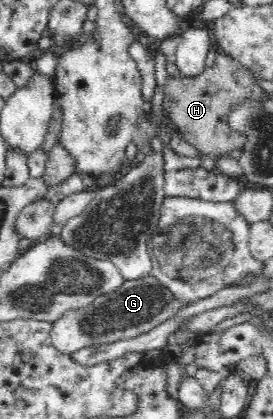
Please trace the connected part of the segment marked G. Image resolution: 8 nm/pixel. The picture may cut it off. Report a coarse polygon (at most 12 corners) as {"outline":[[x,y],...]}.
{"outline":[[154,276],[64,312],[59,353],[155,328],[185,306]]}

